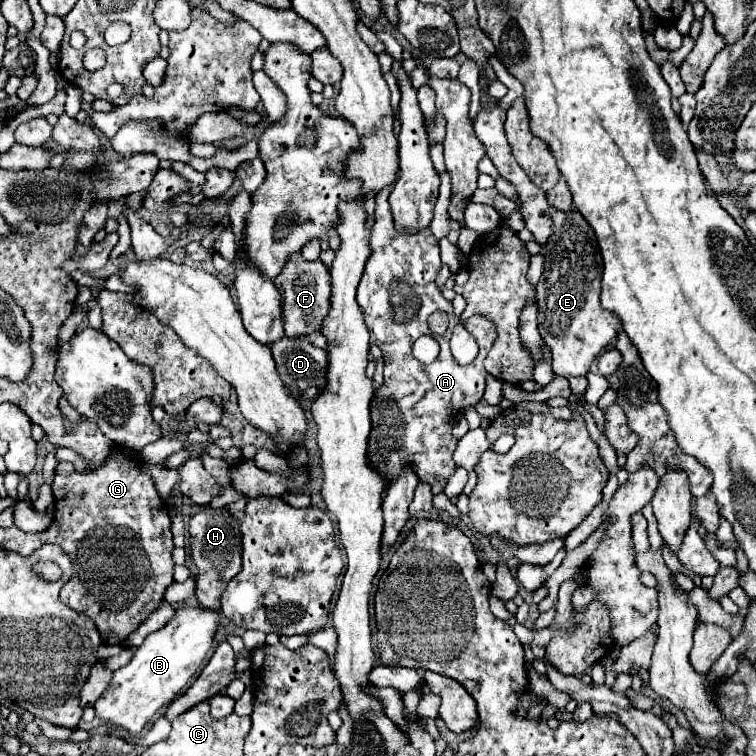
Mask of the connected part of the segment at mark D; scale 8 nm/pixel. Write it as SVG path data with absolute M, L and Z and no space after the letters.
M283 337L275 343L269 343L269 349L277 363L279 377L289 389L305 391L309 387L323 387L327 349L311 345L305 337Z

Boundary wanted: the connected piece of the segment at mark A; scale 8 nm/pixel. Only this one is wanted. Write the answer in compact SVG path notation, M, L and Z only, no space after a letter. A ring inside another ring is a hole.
M391 187L381 191L379 199L375 199L375 225L371 229L373 253L357 289L357 303L365 315L371 343L383 351L385 359L383 385L375 389L371 401L367 459L371 467L385 477L387 487L399 475L403 465L409 465L419 475L419 481L431 485L431 493L437 495L447 485L449 475L457 469L453 463L457 439L451 435L455 417L463 407L475 407L483 399L487 371L483 367L485 359L473 361L465 367L453 359L449 351L449 337L459 317L453 315L451 303L435 285L435 277L441 269L439 243L429 229L413 235L399 235L395 231L387 203L389 191ZM433 311L445 311L449 315L449 329L445 335L429 331L427 317ZM421 335L433 335L441 345L439 357L431 365L417 361L411 353L415 339Z

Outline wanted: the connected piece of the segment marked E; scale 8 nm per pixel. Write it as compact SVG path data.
M551 211L553 215L553 233L543 249L545 269L535 287L537 303L539 303L539 333L553 355L553 373L559 377L585 377L593 359L615 341L615 335L621 331L619 319L601 307L599 293L601 293L601 275L603 275L603 259L597 247L597 239L589 223L583 219L581 213L573 211L571 215L563 215L563 211Z

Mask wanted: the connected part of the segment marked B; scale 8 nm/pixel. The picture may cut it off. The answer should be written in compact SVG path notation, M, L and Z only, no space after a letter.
M179 607L173 619L155 633L149 633L141 647L135 651L133 659L113 673L109 687L95 703L97 717L133 735L141 733L151 717L165 705L169 705L179 691L185 689L189 679L197 673L203 659L207 657L213 637L219 629L219 611L205 607Z

